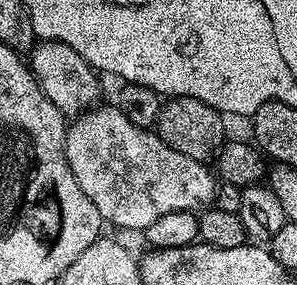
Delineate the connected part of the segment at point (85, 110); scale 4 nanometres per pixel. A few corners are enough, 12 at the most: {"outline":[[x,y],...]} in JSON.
{"outline":[[83,101],[65,152],[104,219],[146,227],[194,206],[207,174],[129,120]]}

